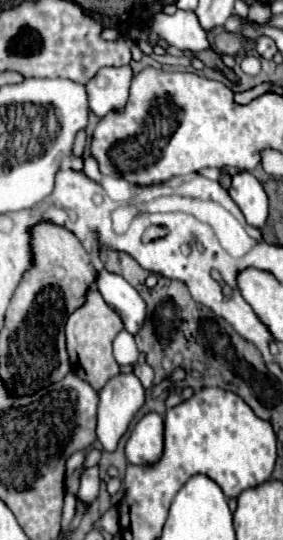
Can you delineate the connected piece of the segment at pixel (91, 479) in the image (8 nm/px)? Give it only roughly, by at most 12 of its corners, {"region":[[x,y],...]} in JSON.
{"region":[[97,467],[81,477],[77,501],[91,505],[99,495],[101,479]]}

